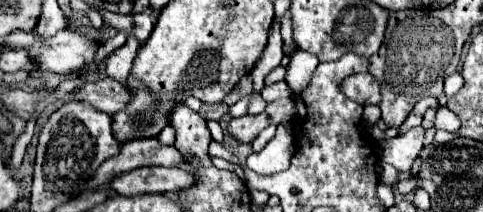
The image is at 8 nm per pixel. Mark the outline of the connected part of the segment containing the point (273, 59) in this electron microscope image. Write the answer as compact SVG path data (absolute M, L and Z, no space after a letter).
M274 20L272 24L272 30L270 30L270 38L268 38L268 46L264 48L260 60L256 62L254 70L252 70L252 76L254 76L254 90L260 92L264 88L264 76L276 68L284 58L284 52L282 52L282 38L280 38L280 22Z

